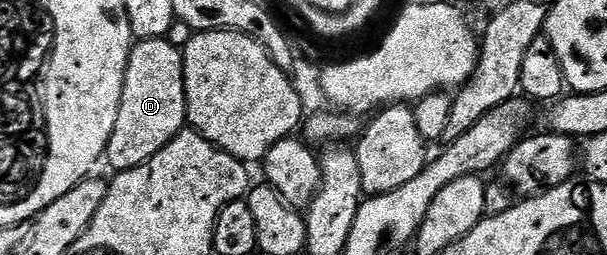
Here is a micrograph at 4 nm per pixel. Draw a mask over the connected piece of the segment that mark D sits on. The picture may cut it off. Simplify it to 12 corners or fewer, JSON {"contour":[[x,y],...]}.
{"contour":[[136,41],[105,155],[145,164],[187,125],[182,49]]}

